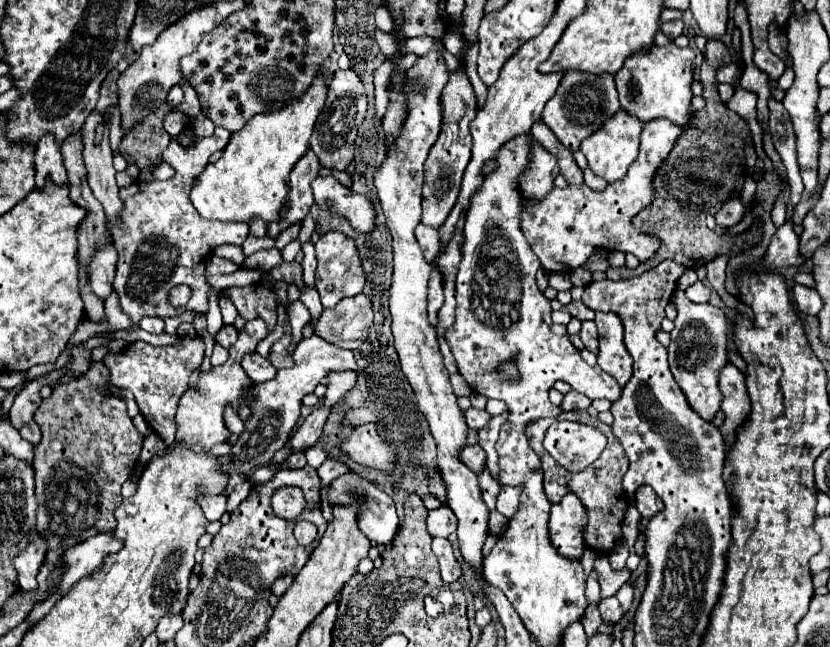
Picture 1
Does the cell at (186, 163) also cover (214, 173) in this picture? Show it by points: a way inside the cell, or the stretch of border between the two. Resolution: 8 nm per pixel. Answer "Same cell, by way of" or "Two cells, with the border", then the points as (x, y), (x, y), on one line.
Two cells, with the border (209, 163), (193, 182), (192, 190), (189, 194), (192, 205), (196, 207), (197, 212), (202, 217), (212, 221), (249, 223)

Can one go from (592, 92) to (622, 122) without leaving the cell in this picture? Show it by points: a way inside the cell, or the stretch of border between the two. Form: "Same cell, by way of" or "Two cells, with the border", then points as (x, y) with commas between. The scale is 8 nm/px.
Two cells, with the border (580, 149), (582, 141), (585, 138), (590, 137), (590, 135), (596, 133), (598, 129), (601, 129), (617, 112), (619, 112), (621, 108)

